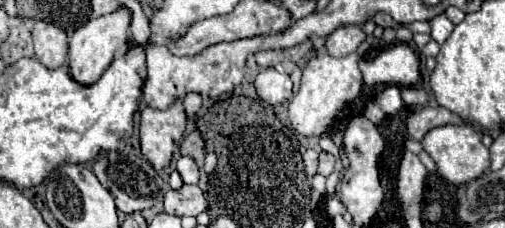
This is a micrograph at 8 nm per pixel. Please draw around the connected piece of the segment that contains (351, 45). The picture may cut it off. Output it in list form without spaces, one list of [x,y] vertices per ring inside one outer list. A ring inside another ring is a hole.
[[[341,26],[331,36],[327,36],[325,48],[331,56],[345,56],[357,50],[357,46],[365,40],[365,32],[361,26]]]

